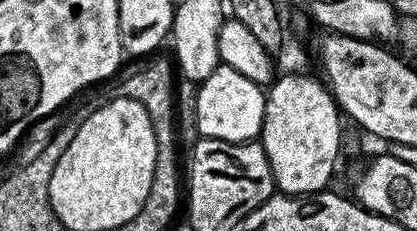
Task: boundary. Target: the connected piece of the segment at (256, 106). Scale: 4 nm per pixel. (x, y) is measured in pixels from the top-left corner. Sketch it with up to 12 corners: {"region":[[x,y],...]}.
{"region":[[219,65],[198,88],[198,134],[249,143],[266,96]]}

